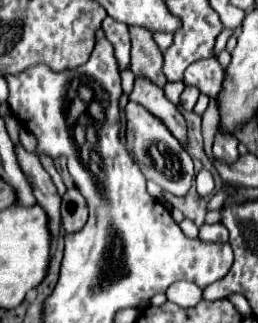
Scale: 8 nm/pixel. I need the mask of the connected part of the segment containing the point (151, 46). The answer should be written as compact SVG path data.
M130 26L132 40L132 72L136 78L148 78L150 82L164 86L166 78L160 74L160 50L152 40L152 32L148 28Z

